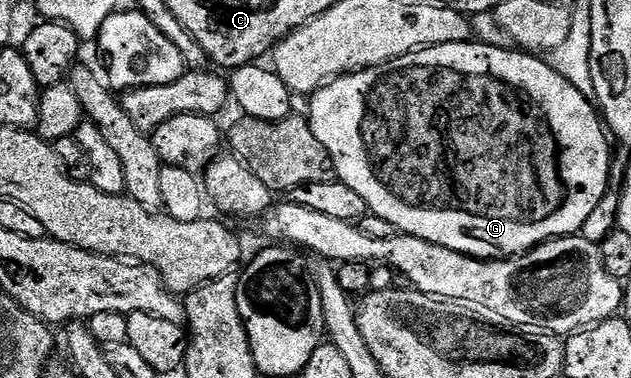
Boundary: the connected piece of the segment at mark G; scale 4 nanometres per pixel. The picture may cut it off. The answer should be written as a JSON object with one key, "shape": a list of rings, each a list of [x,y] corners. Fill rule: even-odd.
{"shape":[[[479,42],[434,44],[421,48],[418,52],[412,52],[409,56],[392,60],[388,64],[381,64],[379,68],[363,68],[361,72],[351,72],[349,76],[339,76],[331,84],[325,84],[319,91],[311,93],[306,119],[308,125],[314,130],[314,138],[318,138],[318,142],[322,142],[322,146],[327,150],[331,167],[336,167],[337,174],[335,173],[335,175],[338,177],[339,183],[350,186],[350,190],[354,190],[354,194],[358,194],[358,198],[362,198],[368,203],[368,211],[371,215],[390,222],[391,226],[396,228],[397,233],[413,236],[414,238],[422,238],[434,246],[442,246],[446,250],[452,250],[463,256],[472,256],[476,260],[508,260],[511,256],[520,256],[524,252],[529,252],[531,248],[536,248],[539,244],[545,244],[547,240],[557,240],[560,236],[577,235],[582,222],[586,222],[586,218],[590,218],[590,213],[594,211],[594,206],[598,206],[598,202],[602,202],[604,193],[609,191],[610,188],[608,176],[610,177],[613,158],[610,148],[608,152],[610,136],[602,123],[601,113],[594,107],[593,101],[589,97],[584,96],[576,86],[572,86],[566,78],[562,78],[561,74],[556,73],[548,65],[547,59],[541,58],[536,54],[529,54],[523,50],[513,50],[511,47],[496,48],[494,45]],[[532,132],[544,132],[544,144],[542,141],[536,140],[536,136]]]}

